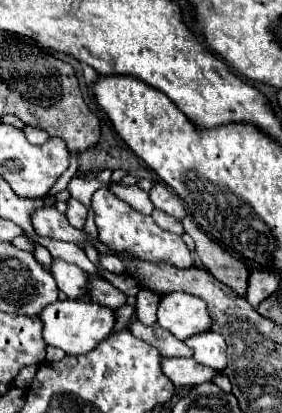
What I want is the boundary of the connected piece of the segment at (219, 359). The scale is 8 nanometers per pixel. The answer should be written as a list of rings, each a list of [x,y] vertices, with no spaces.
[[[200,333],[198,337],[186,339],[186,345],[194,349],[194,361],[212,367],[214,371],[226,369],[226,343],[220,333]]]

